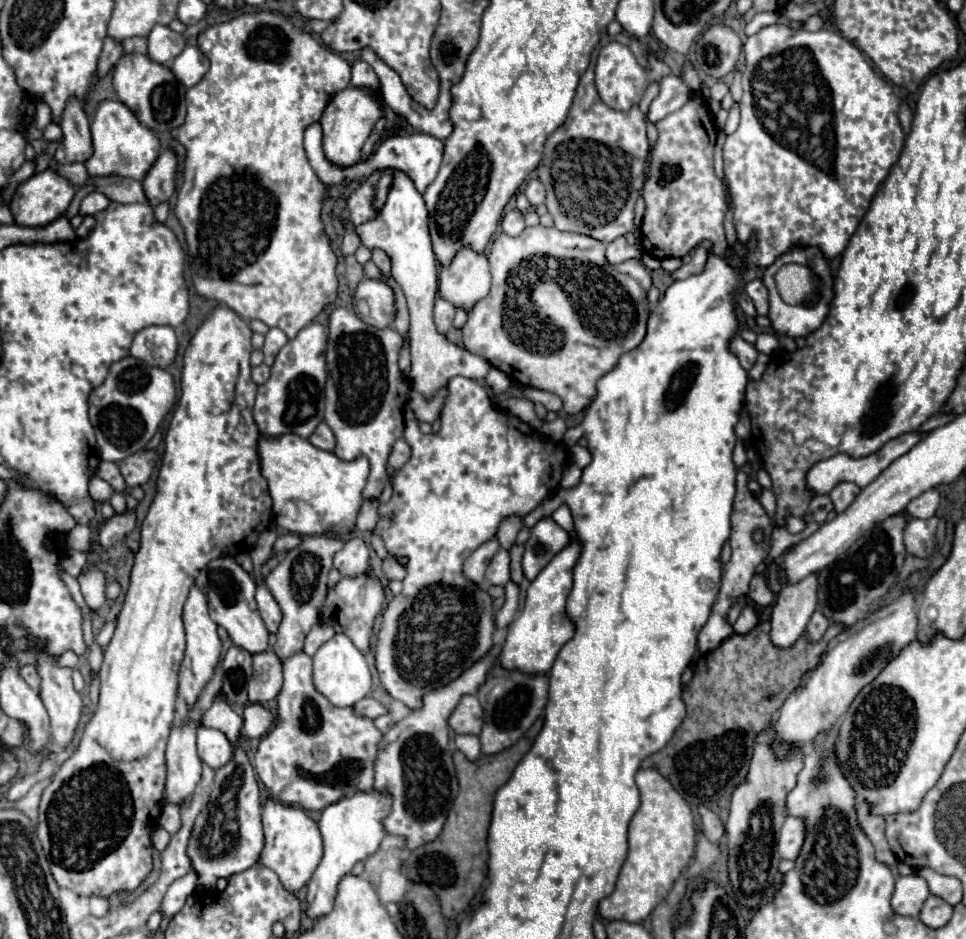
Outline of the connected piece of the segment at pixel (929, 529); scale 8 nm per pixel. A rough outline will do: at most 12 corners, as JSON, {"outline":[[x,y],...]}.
{"outline":[[937,516],[905,524],[905,548],[927,556],[935,544]]}

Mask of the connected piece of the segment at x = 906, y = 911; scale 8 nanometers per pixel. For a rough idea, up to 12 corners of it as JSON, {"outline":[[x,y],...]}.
{"outline":[[917,874],[897,878],[891,906],[917,918],[929,888]]}

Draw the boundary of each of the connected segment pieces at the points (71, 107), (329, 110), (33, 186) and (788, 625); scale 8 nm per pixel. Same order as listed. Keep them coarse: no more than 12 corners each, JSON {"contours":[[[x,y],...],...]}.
{"contours":[[[69,96],[57,164],[85,162],[91,132],[85,104]],[[347,86],[319,124],[325,156],[351,166],[383,116],[373,88]],[[43,170],[9,204],[19,226],[43,226],[73,200],[73,184]],[[779,572],[771,640],[791,646],[817,608],[817,574]]]}

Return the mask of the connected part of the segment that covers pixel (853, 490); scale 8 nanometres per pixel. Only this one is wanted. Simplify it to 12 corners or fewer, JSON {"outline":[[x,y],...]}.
{"outline":[[841,482],[831,490],[837,512],[843,512],[861,492],[857,484]]}

